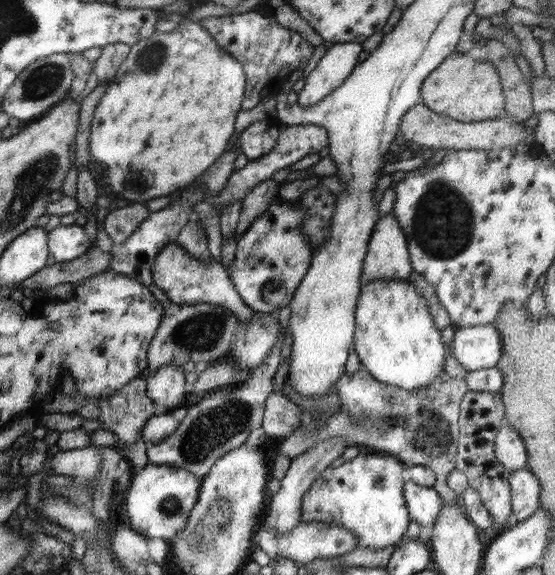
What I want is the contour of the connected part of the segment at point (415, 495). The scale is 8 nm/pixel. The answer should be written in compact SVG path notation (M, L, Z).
M408 480L404 484L407 507L412 521L422 526L432 526L443 510L443 498L433 487L420 486L419 483Z

